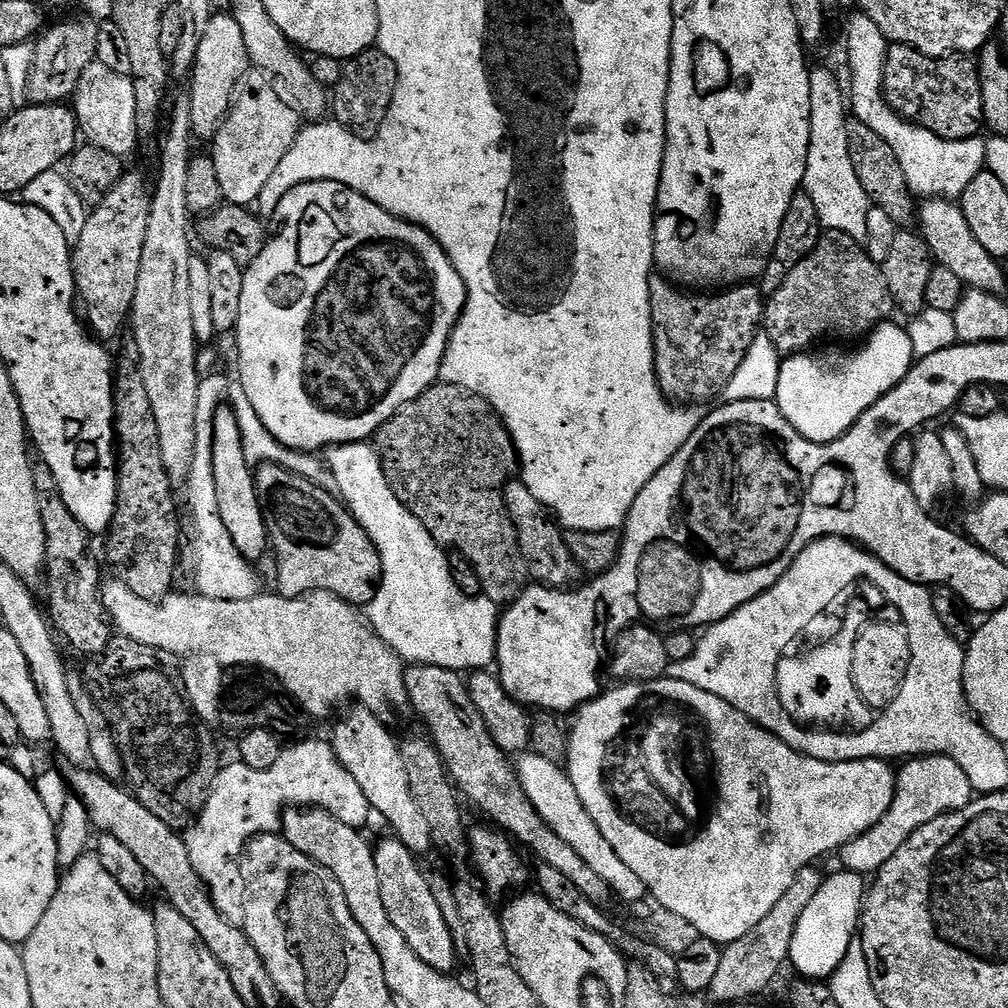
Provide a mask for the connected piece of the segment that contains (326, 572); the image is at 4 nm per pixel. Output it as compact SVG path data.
M270 462L255 469L256 497L268 527L271 551L276 551L276 584L279 595L304 596L307 592L329 592L353 606L366 606L376 596L384 571L378 550L352 513L337 497L323 492L318 486L282 470Z

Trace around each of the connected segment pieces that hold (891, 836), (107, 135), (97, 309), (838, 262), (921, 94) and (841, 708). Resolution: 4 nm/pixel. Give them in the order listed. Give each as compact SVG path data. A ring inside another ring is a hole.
M920 754L909 760L912 761L904 769L896 772L896 793L887 814L870 830L839 849L838 857L847 871L861 874L879 872L890 858L894 858L898 846L902 846L914 830L926 826L926 822L934 822L934 818L942 814L962 810L970 803L968 779L958 762L943 754Z
M93 62L82 70L82 78L76 84L74 111L79 131L89 140L93 149L101 153L109 152L112 156L128 156L136 148L138 133L136 130L136 103L134 102L134 86L131 75L110 70L105 64Z
M128 172L109 192L107 189L103 193L98 207L88 213L82 238L74 241L72 273L76 294L83 311L88 311L87 323L96 324L101 337L114 335L116 327L132 315L151 205L149 181L147 184L140 172Z
M825 231L812 253L767 297L762 328L777 352L799 354L827 336L867 337L881 323L884 300L886 304L881 265L875 264L854 238Z
M893 43L884 57L884 100L901 116L917 123L921 128L930 130L943 140L969 140L972 136L980 136L984 124L984 107L979 95L964 96L964 92L973 91L974 84L956 77L956 68L952 62L937 63L935 59L908 48L905 44Z
M837 593L837 596L825 605L825 609L817 612L814 622L805 624L804 628L797 633L797 637L793 637L789 644L777 653L772 663L774 703L780 711L784 712L788 720L796 724L799 731L814 730L839 735L862 734L870 730L872 725L874 709L868 705L866 698L860 696L857 687L854 686L854 678L851 677L851 655L854 652L854 644L859 632L878 621L872 612L882 611L886 608L886 604L876 594L872 594L868 604L863 604L860 600L852 600L848 604L848 599L845 593Z

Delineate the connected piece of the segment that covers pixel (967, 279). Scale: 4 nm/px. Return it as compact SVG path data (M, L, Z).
M925 199L924 204L919 205L918 220L920 216L919 235L923 236L924 243L928 245L929 253L937 265L946 270L951 270L961 285L978 292L1003 293L1004 272L1001 261L994 259L986 250L982 250L982 244L978 238L974 238L974 232L966 222L959 203L951 200Z

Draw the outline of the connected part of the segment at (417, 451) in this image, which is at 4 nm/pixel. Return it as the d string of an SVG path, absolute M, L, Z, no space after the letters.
M437 382L431 388L426 389L418 398L414 398L408 404L404 404L380 427L380 431L374 437L375 443L380 443L380 452L378 448L378 459L383 468L384 477L388 479L388 485L391 486L394 494L426 526L426 530L436 540L437 544L445 549L457 548L464 555L464 560L470 567L476 571L476 576L480 579L479 591L483 595L491 598L498 606L507 606L524 591L528 568L524 565L522 550L518 546L516 531L512 525L512 520L508 517L508 511L504 509L504 487L508 485L509 480L513 479L518 472L518 457L516 455L516 445L512 442L512 437L508 435L508 430L504 426L503 420L497 416L496 412L490 407L481 396L475 396L470 390L462 386L445 384Z

